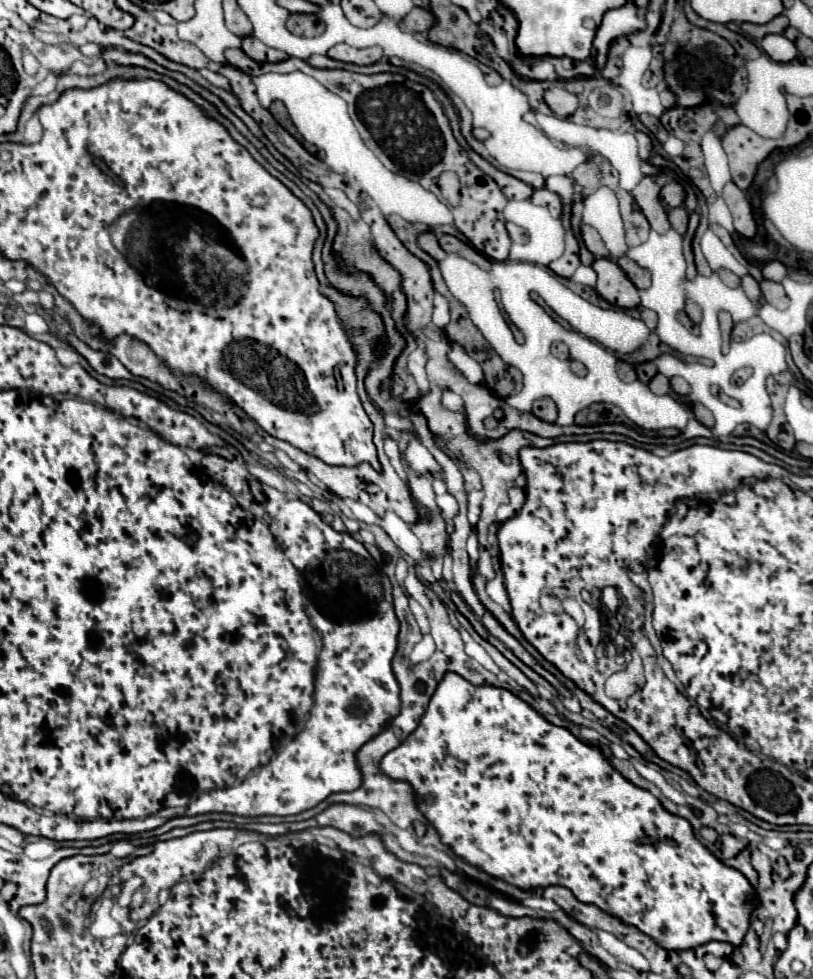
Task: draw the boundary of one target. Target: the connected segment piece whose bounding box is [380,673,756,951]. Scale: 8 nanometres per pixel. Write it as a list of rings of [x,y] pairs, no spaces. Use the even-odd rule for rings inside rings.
[[[446,673],[444,679],[440,681],[434,697],[430,699],[430,705],[418,725],[418,729],[406,739],[402,741],[394,751],[390,751],[382,763],[380,763],[382,773],[386,773],[392,779],[402,779],[408,781],[418,797],[418,807],[424,813],[424,817],[436,827],[436,831],[440,833],[440,839],[452,847],[452,851],[466,859],[470,865],[478,865],[480,869],[484,869],[486,873],[490,873],[492,877],[504,879],[506,883],[512,883],[520,889],[532,889],[532,887],[548,887],[548,885],[562,885],[566,889],[570,889],[578,901],[582,903],[592,903],[598,905],[600,909],[604,909],[610,915],[620,917],[624,923],[638,927],[642,933],[650,935],[656,943],[660,943],[664,949],[668,951],[684,951],[684,949],[694,949],[698,945],[704,945],[708,941],[726,941],[732,945],[740,945],[744,933],[750,927],[750,913],[754,909],[754,901],[752,901],[752,887],[748,883],[748,879],[732,869],[726,867],[720,859],[716,859],[692,833],[692,827],[686,819],[676,817],[672,813],[668,813],[660,801],[632,785],[630,781],[626,781],[612,765],[610,761],[606,761],[600,753],[600,749],[596,749],[594,745],[582,743],[578,737],[574,737],[568,729],[564,727],[556,727],[552,723],[548,723],[538,711],[534,711],[528,703],[524,703],[522,699],[518,699],[516,695],[512,695],[508,689],[500,689],[500,687],[476,687],[472,683],[468,683],[466,679],[462,679],[456,673]],[[428,795],[434,799],[434,803],[428,803]],[[666,889],[672,889],[672,899],[674,901],[666,901]]]

